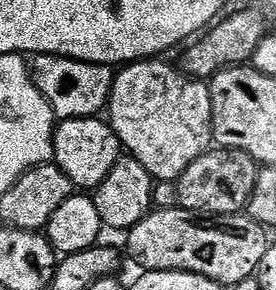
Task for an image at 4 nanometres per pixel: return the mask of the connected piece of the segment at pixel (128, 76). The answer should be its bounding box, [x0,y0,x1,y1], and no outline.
[108,57,212,183]

